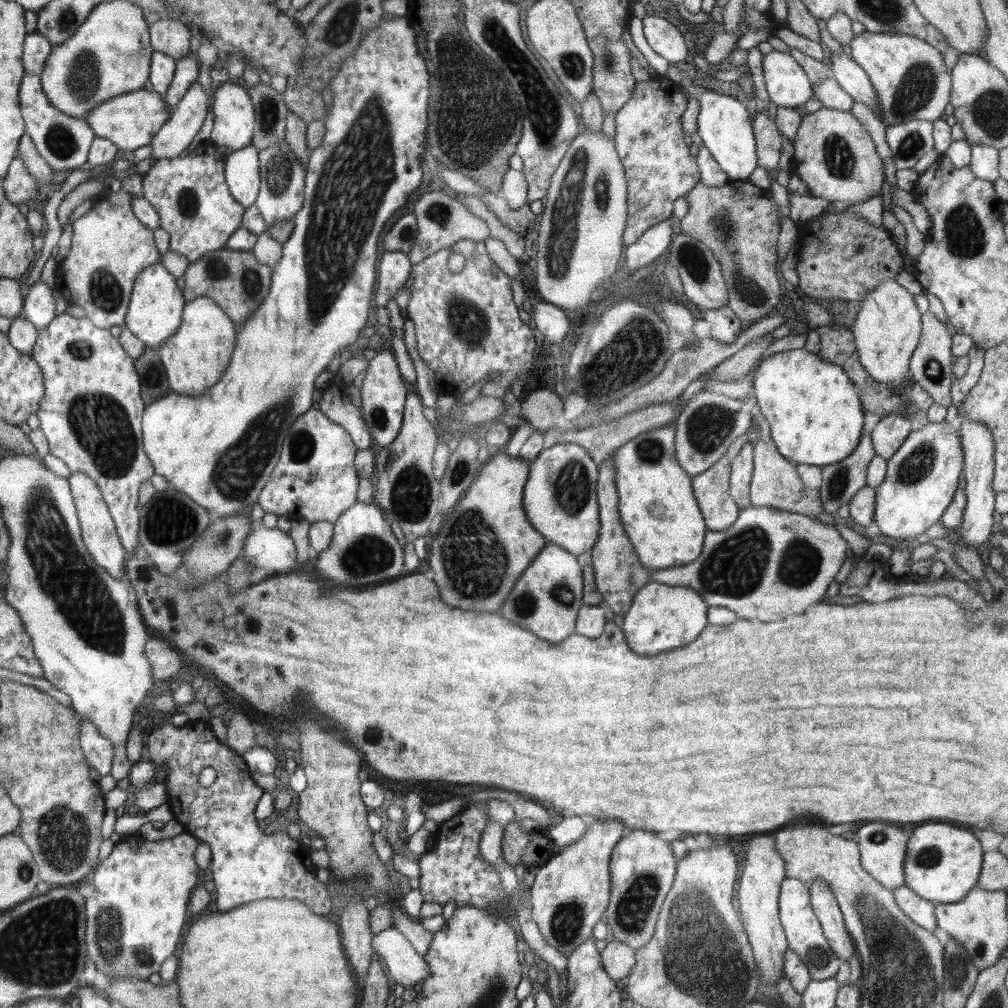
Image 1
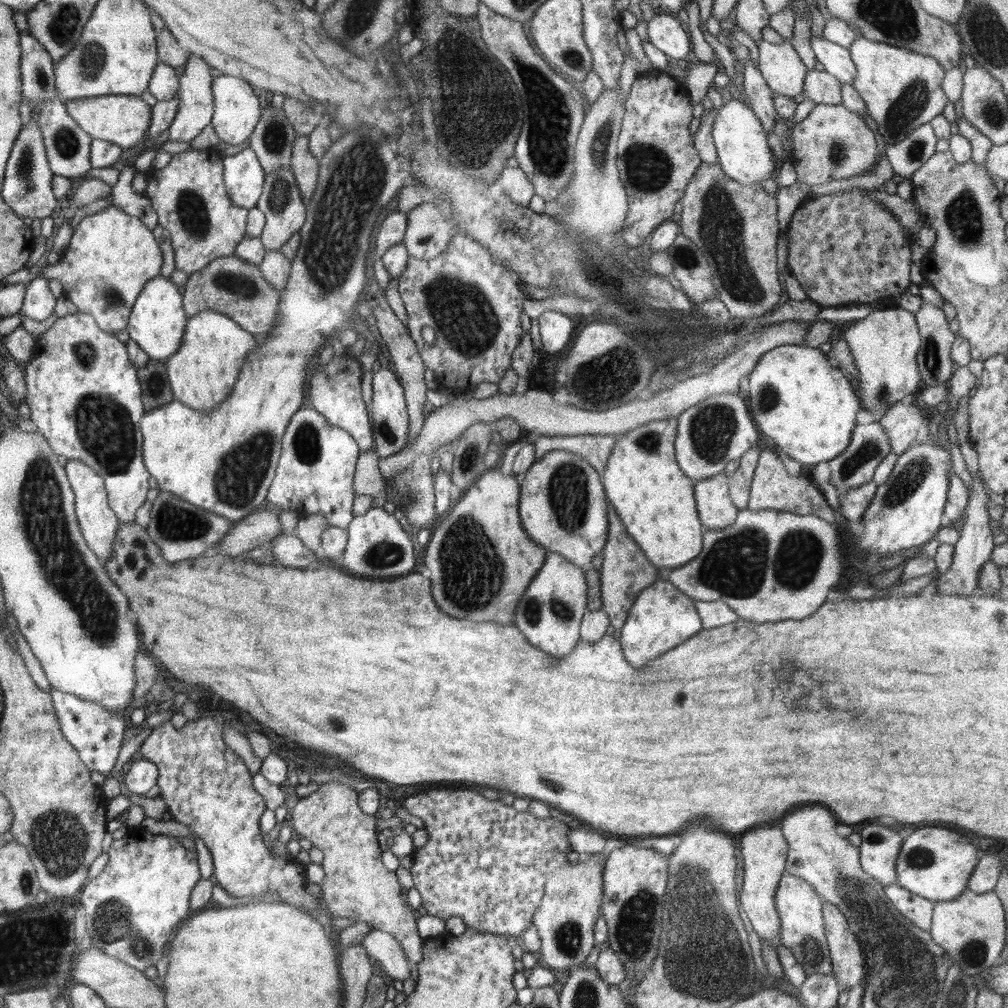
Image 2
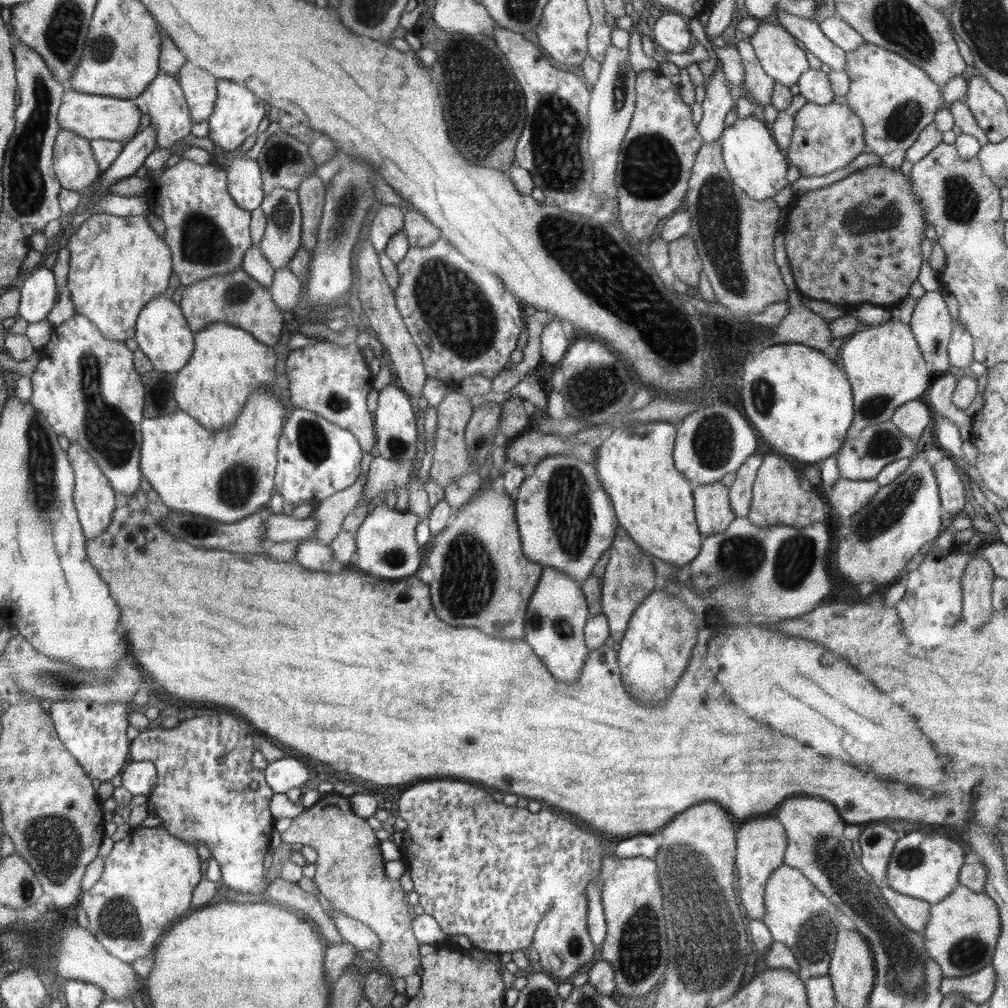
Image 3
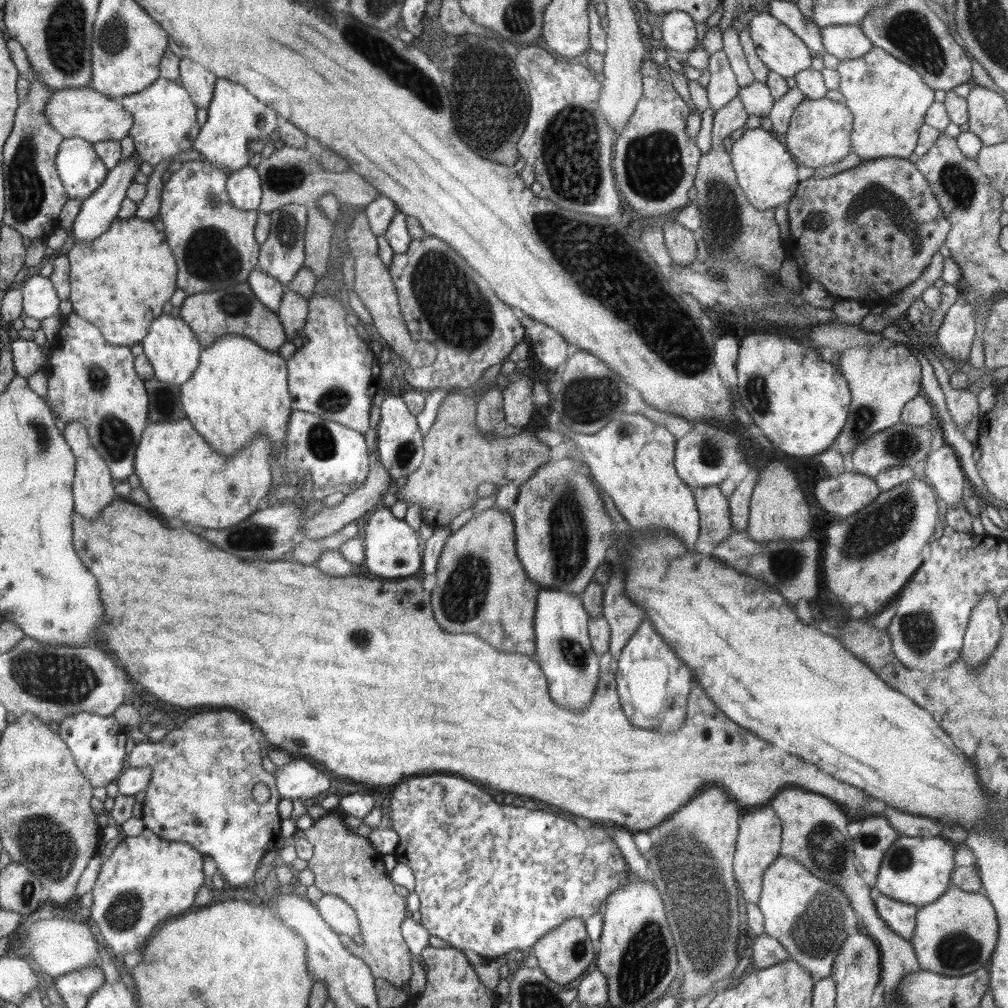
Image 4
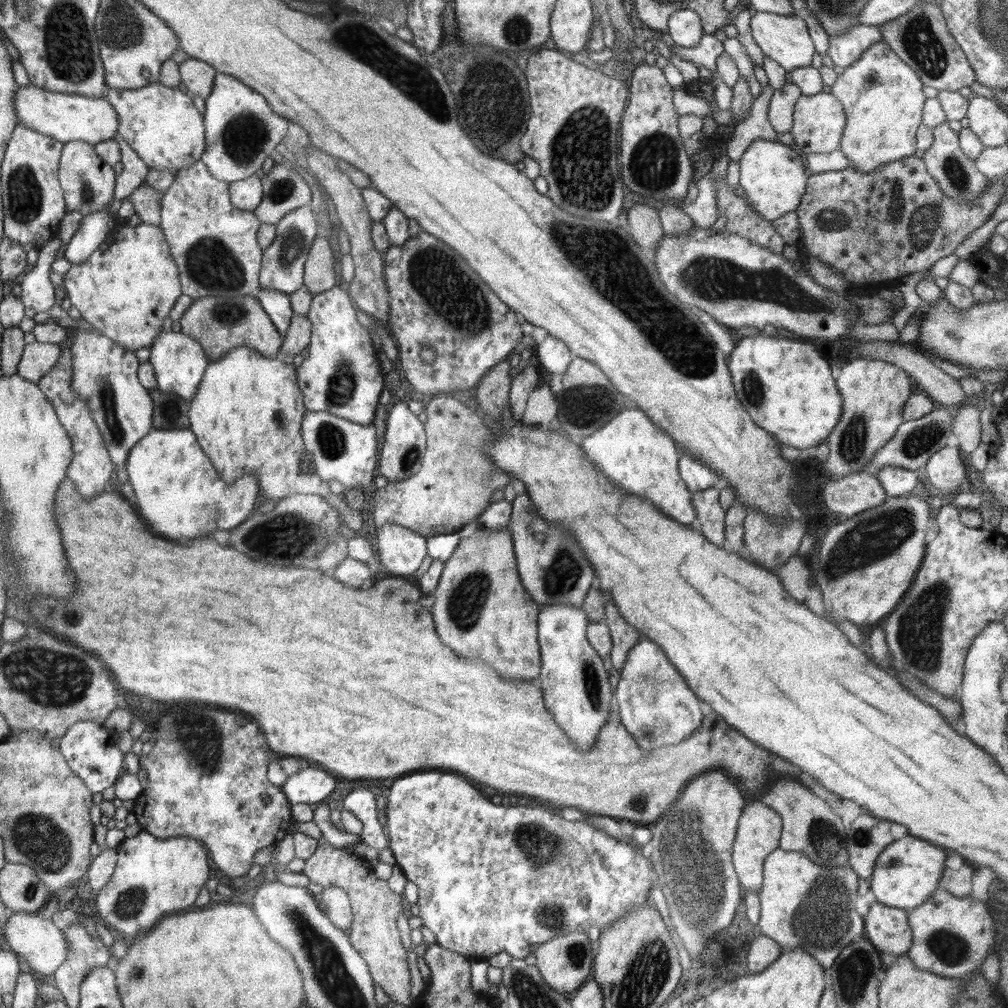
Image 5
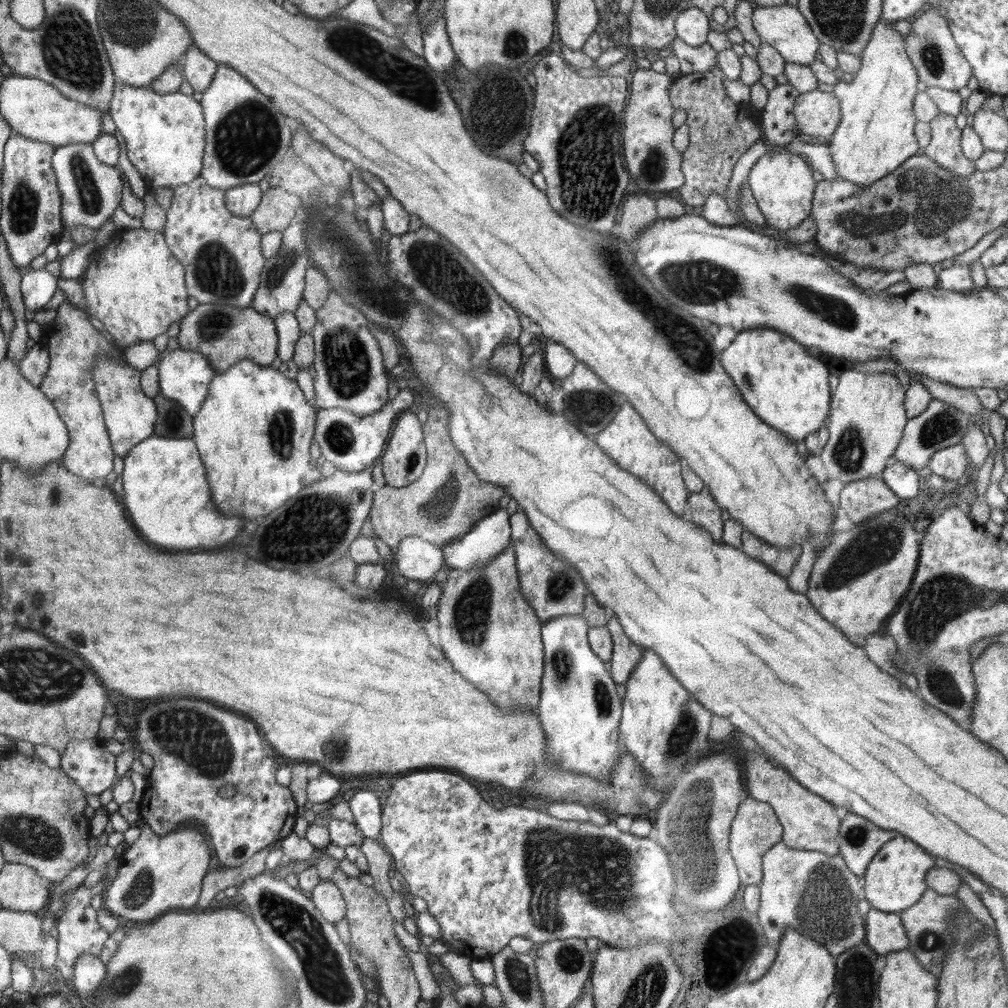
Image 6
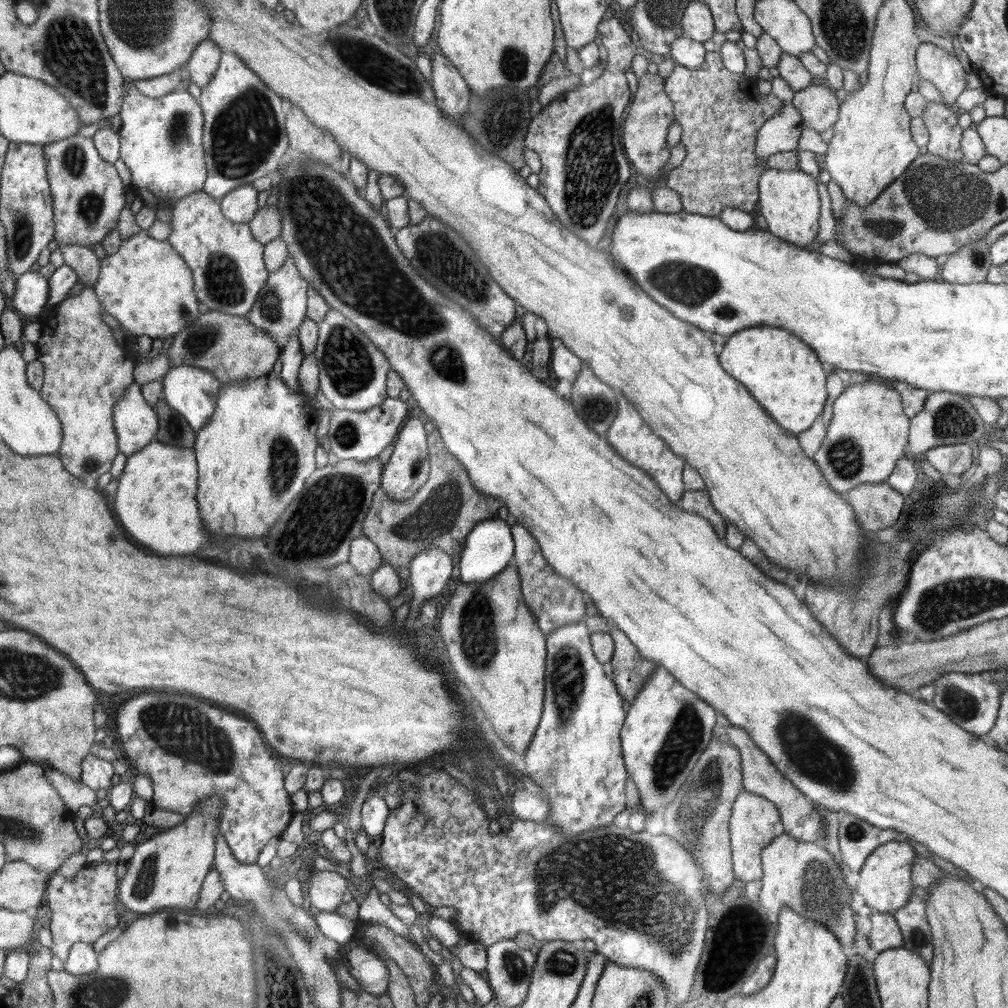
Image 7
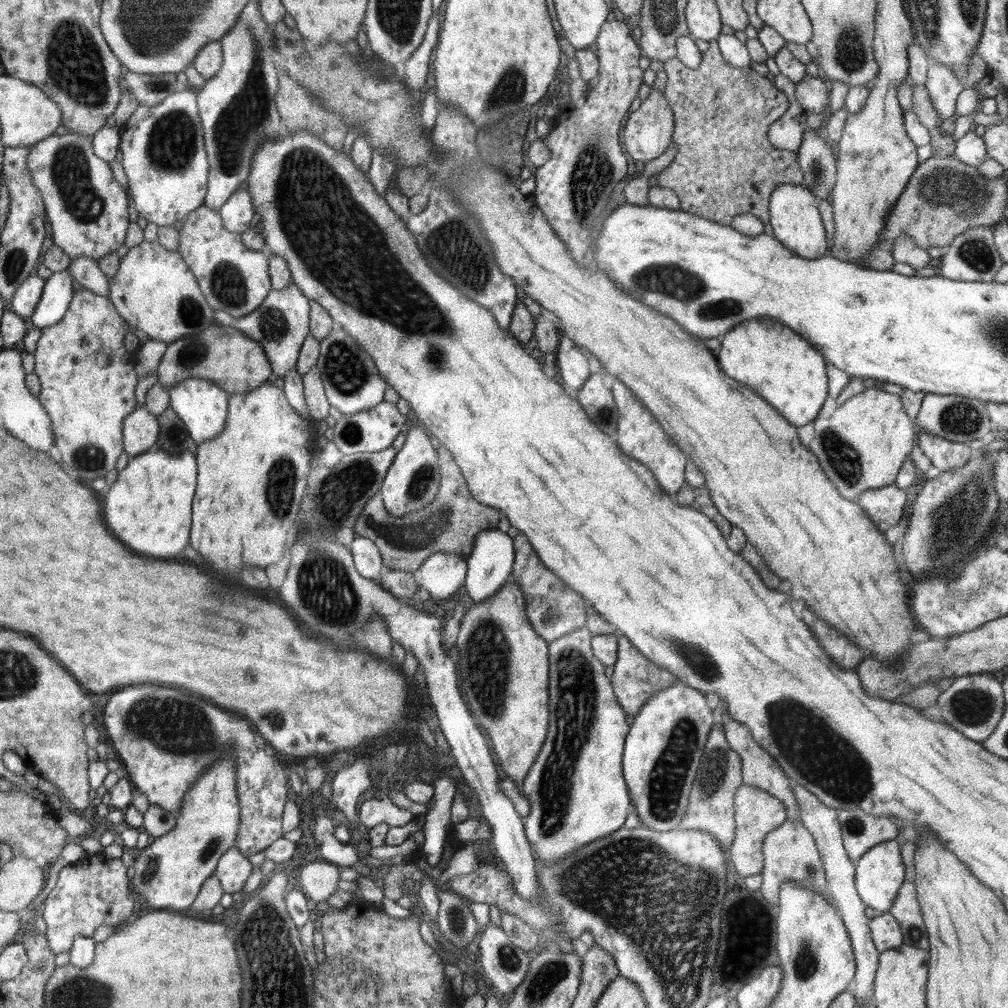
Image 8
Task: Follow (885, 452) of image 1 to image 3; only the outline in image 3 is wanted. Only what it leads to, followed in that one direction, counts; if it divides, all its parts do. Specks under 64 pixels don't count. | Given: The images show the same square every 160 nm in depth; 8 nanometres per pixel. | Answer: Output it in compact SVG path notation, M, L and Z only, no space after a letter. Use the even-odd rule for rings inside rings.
M920 399L908 401L894 411L891 421L906 438L917 444L918 440L923 438L923 432L928 426L930 418L935 416L929 407Z

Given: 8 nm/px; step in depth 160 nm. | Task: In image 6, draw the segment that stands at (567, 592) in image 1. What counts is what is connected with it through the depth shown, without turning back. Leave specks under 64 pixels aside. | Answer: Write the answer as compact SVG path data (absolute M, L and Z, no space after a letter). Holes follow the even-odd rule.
M582 615L560 616L541 623L543 640L543 677L541 680L538 718L546 732L546 754L552 762L558 762L563 770L591 776L607 782L613 766L621 753L619 724L622 714L622 700L617 694L616 683L606 671L604 661L591 649L588 640L588 624Z

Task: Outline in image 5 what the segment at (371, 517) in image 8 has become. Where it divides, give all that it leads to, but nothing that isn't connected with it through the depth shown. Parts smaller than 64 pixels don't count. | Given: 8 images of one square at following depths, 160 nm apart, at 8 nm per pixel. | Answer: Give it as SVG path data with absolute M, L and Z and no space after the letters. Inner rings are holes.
M439 394L426 400L424 407L427 449L424 451L421 469L406 480L389 482L375 491L372 522L376 527L387 522L399 524L428 539L430 536L460 531L465 524L477 518L485 508L488 508L492 494L496 490L504 489L511 482L511 476L498 470L491 462L491 458L487 456L487 446L493 443L496 434L492 433L492 428L484 425L475 405L464 405L456 398Z

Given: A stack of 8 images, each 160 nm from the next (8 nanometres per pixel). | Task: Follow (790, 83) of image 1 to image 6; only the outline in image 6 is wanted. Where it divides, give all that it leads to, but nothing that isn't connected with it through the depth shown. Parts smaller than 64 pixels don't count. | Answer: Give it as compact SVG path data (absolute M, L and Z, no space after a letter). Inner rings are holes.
M788 3L782 6L757 7L753 9L752 22L761 40L773 46L787 63L809 66L816 58L820 42L798 7L788 5Z

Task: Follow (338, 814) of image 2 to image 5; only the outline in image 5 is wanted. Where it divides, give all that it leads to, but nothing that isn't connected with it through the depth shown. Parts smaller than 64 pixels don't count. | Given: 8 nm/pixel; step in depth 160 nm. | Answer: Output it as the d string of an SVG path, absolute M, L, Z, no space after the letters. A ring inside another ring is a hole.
M322 839L317 841L317 847L312 856L305 860L303 873L316 884L323 888L337 886L343 888L349 896L351 909L353 912L353 924L350 927L350 934L347 936L356 949L356 952L366 961L369 966L370 974L372 975L375 984L379 984L384 992L391 998L392 1001L403 1004L408 1007L415 1002L415 999L410 995L410 971L408 969L407 951L400 940L400 932L396 927L396 920L402 914L402 898L399 894L390 890L387 881L378 879L374 874L374 864L368 862L355 853L346 853L342 848L334 848L328 841Z

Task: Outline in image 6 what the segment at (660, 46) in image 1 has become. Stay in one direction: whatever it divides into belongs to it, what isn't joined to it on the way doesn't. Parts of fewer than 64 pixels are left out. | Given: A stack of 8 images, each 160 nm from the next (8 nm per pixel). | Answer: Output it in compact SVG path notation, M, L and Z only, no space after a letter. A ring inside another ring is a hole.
M687 8L678 13L675 31L686 44L692 46L704 44L709 32L708 17L699 8Z

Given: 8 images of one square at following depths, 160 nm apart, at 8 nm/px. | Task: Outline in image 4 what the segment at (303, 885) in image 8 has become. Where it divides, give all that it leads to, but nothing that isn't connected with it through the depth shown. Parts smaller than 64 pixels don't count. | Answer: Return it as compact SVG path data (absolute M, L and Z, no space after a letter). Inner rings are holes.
M323 894L315 906L322 918L339 935L348 935L350 938L361 934L359 920L355 910L339 896Z

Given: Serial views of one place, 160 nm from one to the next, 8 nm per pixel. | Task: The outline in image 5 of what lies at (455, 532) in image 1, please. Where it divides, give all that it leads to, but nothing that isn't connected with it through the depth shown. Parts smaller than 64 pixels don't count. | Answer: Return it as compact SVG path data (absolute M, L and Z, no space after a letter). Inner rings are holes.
M481 526L470 537L460 538L452 557L446 561L434 592L432 617L442 644L450 646L464 658L480 658L500 676L506 678L534 678L541 671L541 652L538 642L538 614L541 609L522 585L513 552L512 533L507 527L489 530Z

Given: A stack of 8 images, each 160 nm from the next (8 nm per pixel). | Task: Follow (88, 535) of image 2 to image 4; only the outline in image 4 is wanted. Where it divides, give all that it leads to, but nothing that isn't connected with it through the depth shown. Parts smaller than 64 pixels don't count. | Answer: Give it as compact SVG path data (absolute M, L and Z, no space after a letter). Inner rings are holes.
M70 421L65 426L63 437L75 456L75 475L72 489L75 511L81 514L85 519L95 521L99 512L105 506L108 506L108 504L119 498L114 492L114 487L112 487L112 480L114 480L114 477L111 475L105 460L91 445L86 427L83 427L79 422Z

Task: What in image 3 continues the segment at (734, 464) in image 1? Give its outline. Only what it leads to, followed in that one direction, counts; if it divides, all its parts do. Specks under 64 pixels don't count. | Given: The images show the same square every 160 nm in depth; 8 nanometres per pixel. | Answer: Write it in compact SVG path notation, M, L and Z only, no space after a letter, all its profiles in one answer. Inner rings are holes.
M754 453L737 470L736 479L729 489L729 503L738 518L744 518L749 515L753 495L753 482L762 461L762 456Z

